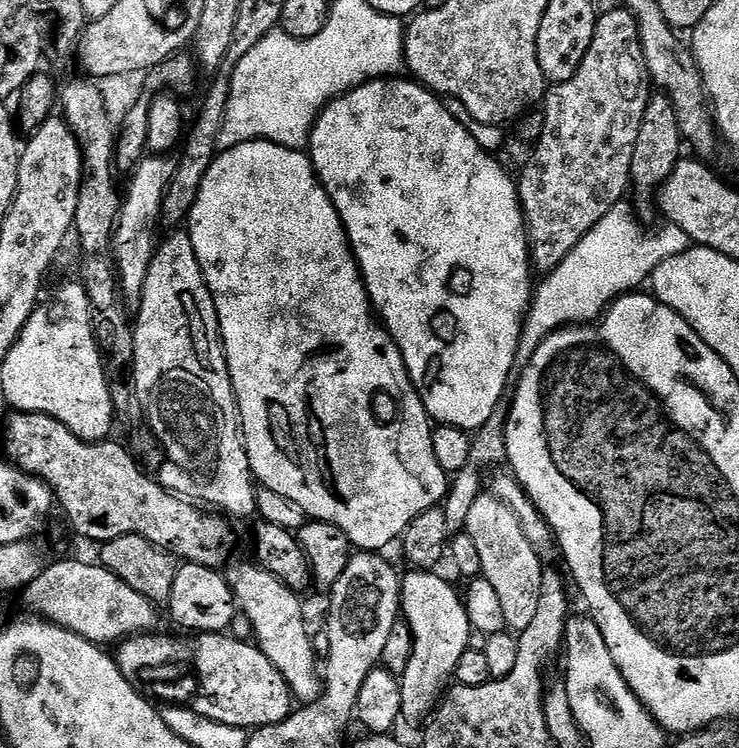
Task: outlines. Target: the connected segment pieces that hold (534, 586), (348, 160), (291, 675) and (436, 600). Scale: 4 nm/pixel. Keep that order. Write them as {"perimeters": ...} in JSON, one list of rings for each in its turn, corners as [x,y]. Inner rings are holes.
{"perimeters":[[[[481,494],[474,502],[469,517],[466,518],[465,529],[470,534],[470,538],[474,538],[478,558],[482,558],[482,576],[494,586],[494,592],[498,594],[498,599],[502,602],[502,613],[505,615],[507,627],[516,634],[524,632],[526,626],[534,622],[534,613],[538,611],[538,598],[542,594],[542,582],[546,568],[539,552],[530,542],[530,538],[526,538],[526,534],[522,532],[520,520],[514,514],[514,510],[510,510],[506,502],[502,502],[497,496],[491,494]]],[[[385,78],[382,80],[371,80],[362,86],[352,88],[345,92],[343,96],[339,96],[337,100],[327,104],[320,112],[319,118],[316,119],[316,125],[312,127],[312,138],[310,141],[310,155],[312,157],[312,165],[316,171],[316,176],[322,182],[322,186],[326,190],[326,194],[330,194],[330,198],[334,202],[334,206],[338,210],[338,214],[344,223],[344,229],[348,235],[348,241],[352,244],[352,253],[356,255],[356,265],[360,268],[360,273],[364,279],[364,285],[368,291],[368,297],[372,303],[372,311],[378,317],[381,324],[384,325],[385,330],[394,338],[394,342],[398,346],[398,350],[402,354],[402,358],[406,362],[406,370],[408,371],[408,378],[412,382],[412,387],[418,393],[420,391],[419,403],[422,405],[425,412],[437,425],[447,426],[450,428],[463,428],[465,430],[479,430],[484,423],[494,414],[496,408],[501,407],[504,391],[509,391],[510,380],[508,384],[508,375],[512,372],[512,367],[515,366],[516,360],[520,356],[520,339],[522,338],[522,328],[524,320],[528,316],[528,310],[532,306],[532,293],[534,291],[534,269],[532,267],[532,253],[528,250],[528,234],[524,226],[524,211],[520,205],[520,190],[514,176],[511,176],[502,165],[496,161],[497,157],[491,152],[487,152],[474,140],[470,134],[470,130],[454,118],[447,110],[446,103],[437,93],[427,89],[423,84],[417,82],[415,79],[407,78]]],[[[233,563],[226,572],[227,582],[232,587],[232,595],[236,597],[237,609],[250,622],[255,643],[264,651],[266,658],[274,662],[282,678],[286,678],[293,697],[301,705],[311,704],[322,695],[322,676],[318,668],[316,672],[318,657],[312,648],[308,624],[304,621],[301,597],[287,588],[277,576],[260,567],[259,563],[251,563]]],[[[408,570],[400,582],[400,606],[403,619],[413,638],[413,653],[409,665],[400,676],[402,690],[403,723],[419,729],[432,719],[440,701],[453,683],[456,667],[471,642],[474,633],[467,616],[465,597],[448,580],[443,580],[436,570]]]]}

